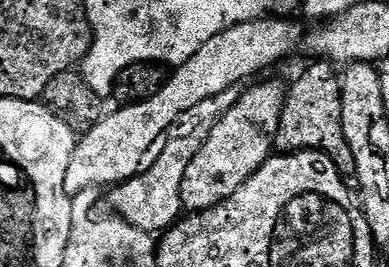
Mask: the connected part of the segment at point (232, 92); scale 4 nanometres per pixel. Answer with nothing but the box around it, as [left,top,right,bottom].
[109,86,240,233]

